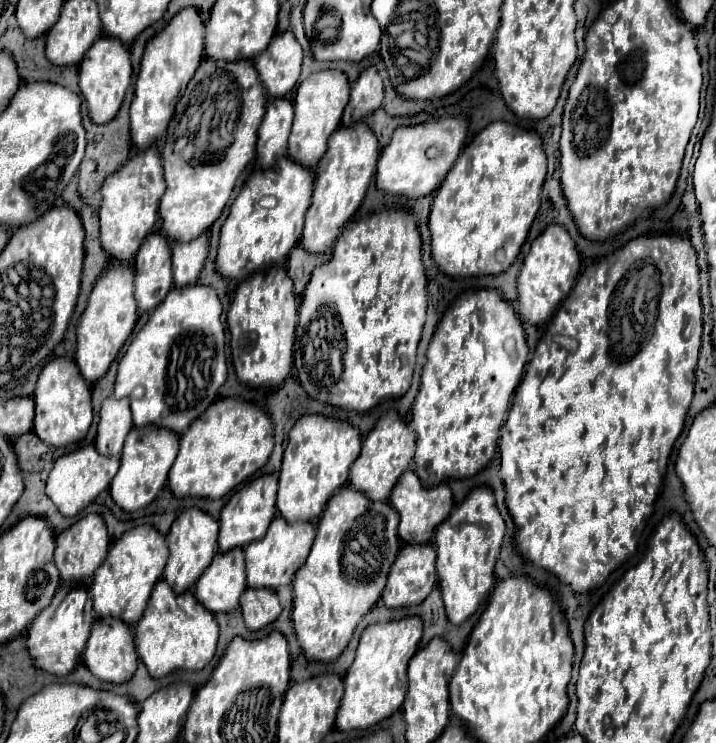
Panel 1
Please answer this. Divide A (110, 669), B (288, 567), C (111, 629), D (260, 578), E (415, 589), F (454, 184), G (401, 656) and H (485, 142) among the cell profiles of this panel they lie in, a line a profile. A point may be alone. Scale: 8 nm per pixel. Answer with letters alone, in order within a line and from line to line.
A C
B D
E
F H
G

